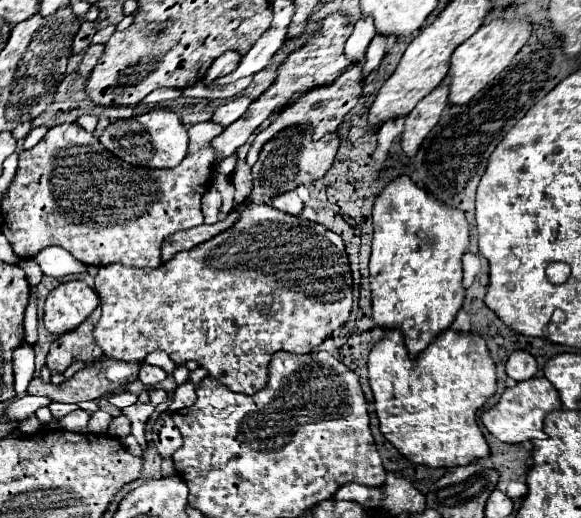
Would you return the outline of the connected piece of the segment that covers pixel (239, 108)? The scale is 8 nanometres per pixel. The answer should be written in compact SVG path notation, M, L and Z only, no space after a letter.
M240 96L240 98L236 98L236 100L228 102L228 104L222 104L222 106L216 108L212 120L214 120L216 124L230 126L232 122L236 122L236 120L248 110L250 102L252 102L252 98L248 98L248 96Z

